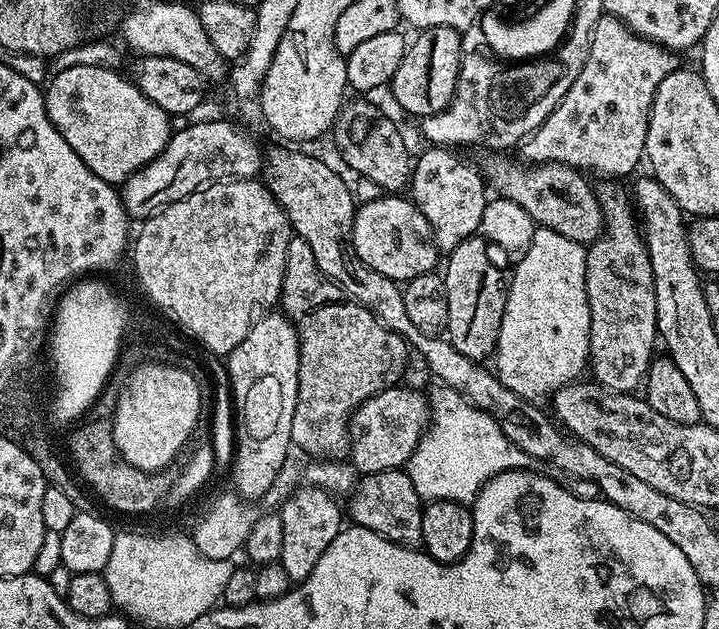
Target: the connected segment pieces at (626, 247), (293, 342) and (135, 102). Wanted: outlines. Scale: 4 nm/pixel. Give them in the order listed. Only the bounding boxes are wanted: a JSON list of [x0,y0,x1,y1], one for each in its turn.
[[586,182,658,394],[226,310,300,502],[43,66,174,186]]

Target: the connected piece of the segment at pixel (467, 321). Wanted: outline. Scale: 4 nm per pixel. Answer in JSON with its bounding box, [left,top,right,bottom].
[442,234,508,361]

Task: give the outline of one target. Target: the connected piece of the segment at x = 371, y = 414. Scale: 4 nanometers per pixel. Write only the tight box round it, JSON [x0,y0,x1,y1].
[348,386,430,476]

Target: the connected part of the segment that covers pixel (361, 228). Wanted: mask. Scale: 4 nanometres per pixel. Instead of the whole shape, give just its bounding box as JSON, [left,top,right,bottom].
[352,194,438,282]

